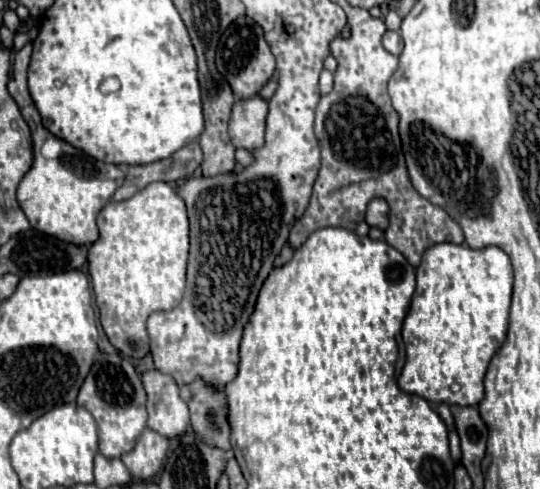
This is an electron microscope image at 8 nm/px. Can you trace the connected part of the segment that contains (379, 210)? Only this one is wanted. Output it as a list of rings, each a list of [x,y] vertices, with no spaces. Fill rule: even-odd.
[[[372,199],[368,203],[368,211],[366,211],[366,223],[370,227],[378,227],[378,229],[386,229],[388,227],[388,203],[384,199]]]

